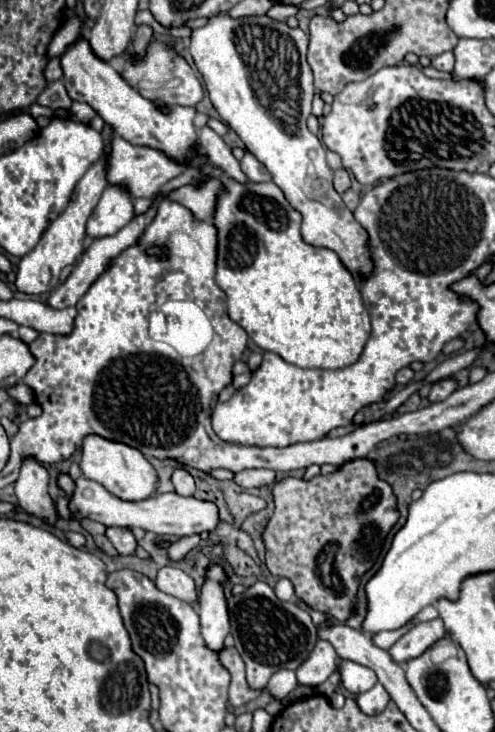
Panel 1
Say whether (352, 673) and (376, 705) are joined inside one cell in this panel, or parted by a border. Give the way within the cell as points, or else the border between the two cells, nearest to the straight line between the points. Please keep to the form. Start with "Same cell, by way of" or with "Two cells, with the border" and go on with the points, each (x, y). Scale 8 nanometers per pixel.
Two cells, with the border (355, 696), (370, 690), (378, 682)

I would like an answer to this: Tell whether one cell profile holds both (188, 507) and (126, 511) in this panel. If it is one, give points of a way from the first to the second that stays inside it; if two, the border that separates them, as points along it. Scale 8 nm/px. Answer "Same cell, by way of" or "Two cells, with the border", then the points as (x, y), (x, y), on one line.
Same cell, by way of (131, 514)

